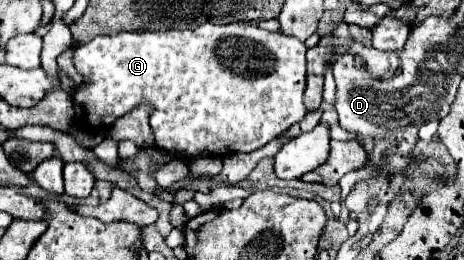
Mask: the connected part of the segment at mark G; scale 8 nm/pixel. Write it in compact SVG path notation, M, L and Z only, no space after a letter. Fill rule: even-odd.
M204 23L194 31L170 29L120 33L112 37L98 35L92 41L74 47L72 61L84 77L74 89L72 99L74 105L82 109L88 127L110 127L118 117L142 101L150 101L154 105L150 127L156 149L182 161L260 149L308 113L302 103L306 87L306 45L280 31L264 31L254 23Z

